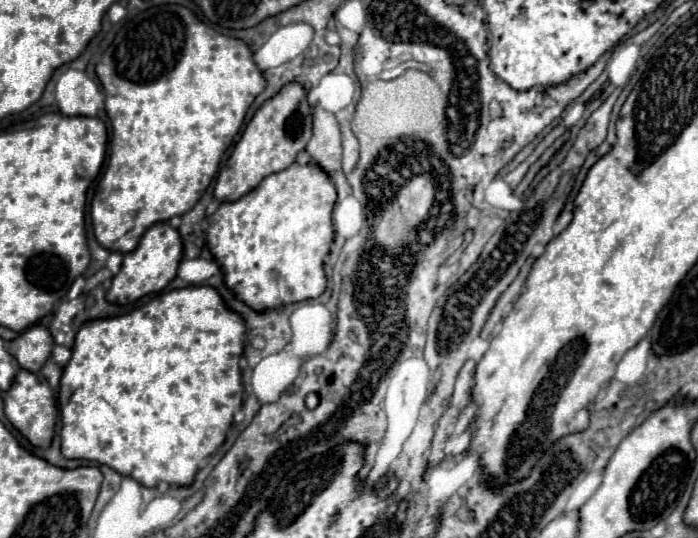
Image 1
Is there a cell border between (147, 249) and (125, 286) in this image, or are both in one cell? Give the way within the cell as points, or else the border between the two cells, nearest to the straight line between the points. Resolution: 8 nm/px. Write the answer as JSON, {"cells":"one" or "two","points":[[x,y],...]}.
{"cells":"one","points":[[152,265],[128,289]]}

